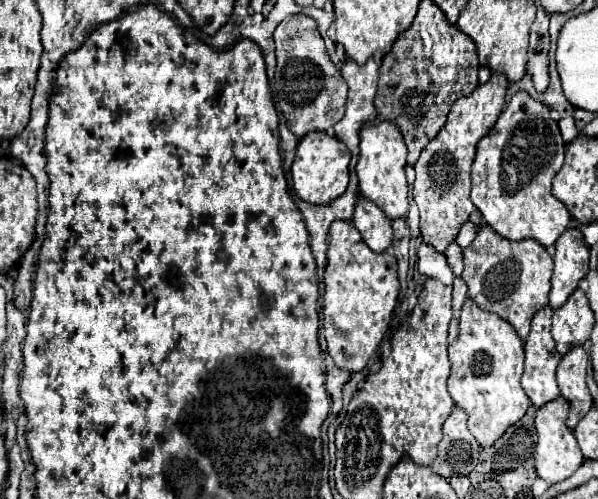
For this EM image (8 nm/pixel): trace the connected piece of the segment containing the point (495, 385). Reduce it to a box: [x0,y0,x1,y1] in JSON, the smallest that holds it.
[448,298,530,446]

